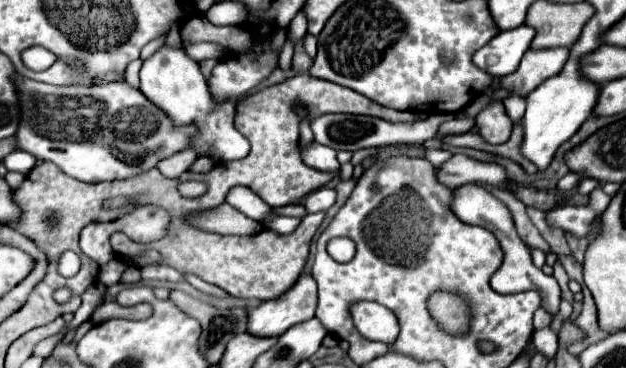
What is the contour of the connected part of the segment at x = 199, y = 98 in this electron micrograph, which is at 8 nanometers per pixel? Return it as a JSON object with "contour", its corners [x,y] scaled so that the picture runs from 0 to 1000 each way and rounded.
{"contour":[[[260,125],[241,158],[228,168],[225,185],[225,234],[222,245],[248,283],[257,288],[280,337],[315,337],[318,370],[308,380],[308,408],[318,424],[337,424],[343,440],[379,435],[395,424],[398,391],[388,364],[382,364],[372,342],[375,288],[369,277],[343,283],[334,255],[331,223],[321,201],[321,185],[312,163],[299,152],[292,130]]]}

